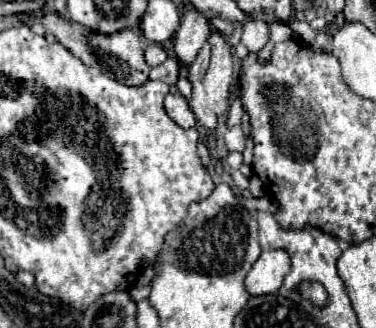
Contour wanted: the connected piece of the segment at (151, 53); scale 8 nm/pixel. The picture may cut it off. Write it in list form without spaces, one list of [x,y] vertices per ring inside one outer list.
[[[147,45],[145,47],[145,61],[149,63],[149,67],[161,65],[167,61],[167,53],[161,49],[161,45]]]

